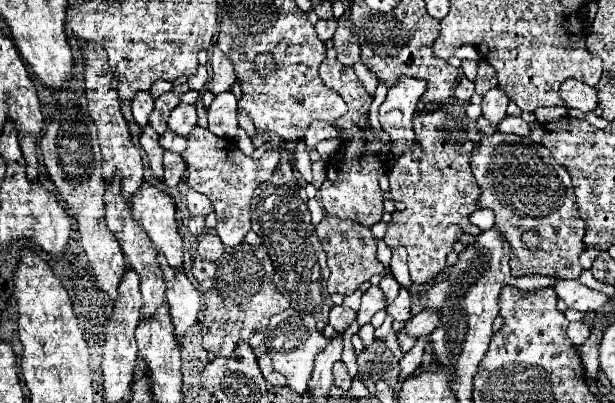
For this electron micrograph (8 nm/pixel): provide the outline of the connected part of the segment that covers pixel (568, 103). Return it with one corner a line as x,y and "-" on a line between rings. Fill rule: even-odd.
565,80
559,88
559,96
565,102
565,108
577,108
581,112
591,112
597,106
597,92
595,88
583,84
581,80

